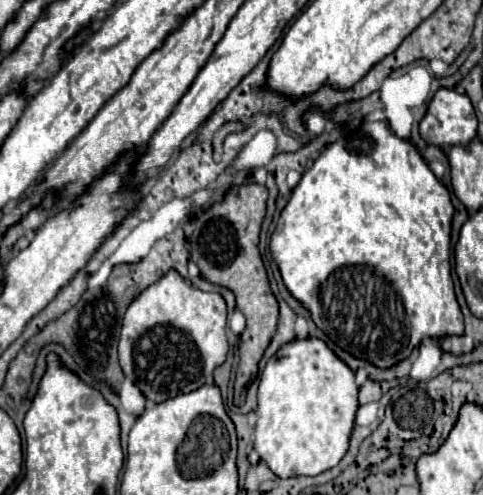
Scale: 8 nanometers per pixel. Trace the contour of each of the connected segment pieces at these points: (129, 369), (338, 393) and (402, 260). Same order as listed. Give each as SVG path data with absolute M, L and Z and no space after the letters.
M175 269L143 289L127 307L121 339L119 363L123 373L141 389L149 401L165 401L177 393L189 393L205 385L213 369L225 361L225 299L193 287Z
M307 337L285 343L261 373L255 451L277 477L319 475L335 467L349 449L357 395L355 373L325 341Z
M385 121L363 123L359 129L353 129L347 135L349 137L339 137L337 141L329 143L325 151L315 159L315 163L309 169L305 169L301 181L291 191L291 197L279 215L277 227L269 241L269 249L273 253L275 263L279 265L283 283L287 285L291 295L311 311L311 317L319 329L323 329L339 347L351 351L355 357L363 357L377 367L391 367L397 361L409 357L411 349L419 345L423 337L445 337L445 333L461 333L463 329L463 313L455 299L451 263L449 263L453 205L447 187L435 177L435 173L429 169L425 159L417 153L417 147L407 139L397 137L387 127Z

